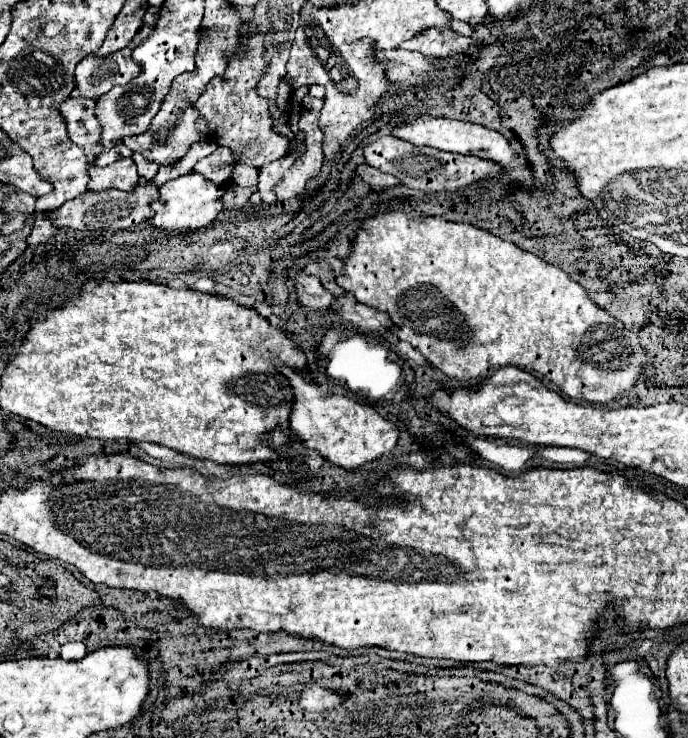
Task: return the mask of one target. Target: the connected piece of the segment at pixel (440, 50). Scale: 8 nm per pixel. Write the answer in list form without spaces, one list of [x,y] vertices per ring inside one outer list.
[[[423,30],[411,40],[403,42],[399,48],[421,52],[423,56],[431,58],[445,58],[451,54],[465,52],[469,46],[469,38],[455,36],[451,30]]]

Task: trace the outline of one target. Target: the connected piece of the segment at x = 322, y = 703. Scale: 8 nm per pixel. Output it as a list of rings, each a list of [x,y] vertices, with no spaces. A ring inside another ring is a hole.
[[[309,686],[301,692],[299,706],[301,706],[301,710],[307,710],[307,712],[325,714],[325,712],[337,708],[343,700],[345,700],[345,696],[339,696],[333,690],[327,690],[321,686]]]

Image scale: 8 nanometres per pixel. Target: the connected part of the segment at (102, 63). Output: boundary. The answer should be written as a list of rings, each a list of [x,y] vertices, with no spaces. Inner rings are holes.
[[[143,28],[121,52],[105,58],[87,56],[75,68],[75,88],[79,96],[97,100],[117,84],[127,84],[139,74],[139,66],[131,60],[131,52],[149,36],[151,28]]]

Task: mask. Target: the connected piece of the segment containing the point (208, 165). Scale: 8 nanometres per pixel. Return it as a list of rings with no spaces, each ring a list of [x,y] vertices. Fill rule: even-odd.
[[[219,146],[211,156],[199,160],[195,164],[193,172],[199,172],[199,174],[203,174],[205,178],[209,178],[213,182],[225,182],[225,180],[229,180],[233,166],[235,166],[235,162],[233,162],[231,148]]]

